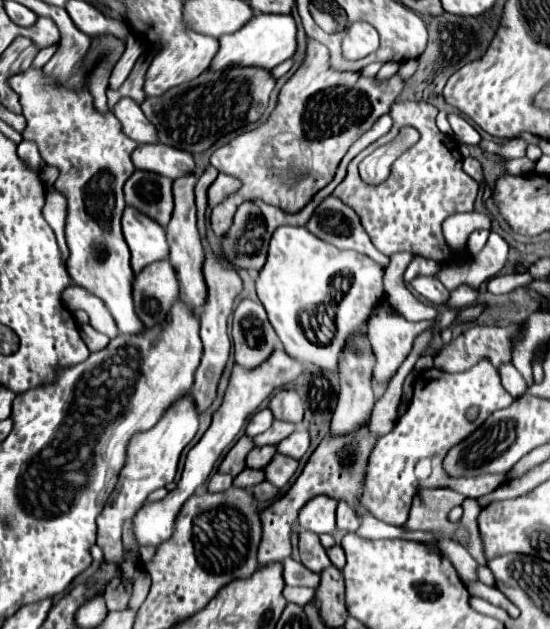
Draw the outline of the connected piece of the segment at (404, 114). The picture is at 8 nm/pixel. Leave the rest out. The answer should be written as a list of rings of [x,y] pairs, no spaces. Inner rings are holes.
[[[396,102],[390,110],[394,126],[386,136],[372,142],[350,162],[346,178],[332,192],[346,206],[360,214],[360,222],[370,236],[372,244],[386,256],[396,252],[412,252],[414,256],[424,256],[446,264],[452,258],[468,258],[466,248],[448,246],[442,234],[442,222],[458,212],[472,212],[476,200],[476,180],[462,170],[462,154],[458,152],[458,142],[442,134],[436,126],[436,106],[430,102]],[[402,126],[414,126],[420,132],[418,144],[406,150],[391,167],[390,176],[378,186],[366,184],[358,171],[364,156],[374,152],[378,146],[396,138]]]

